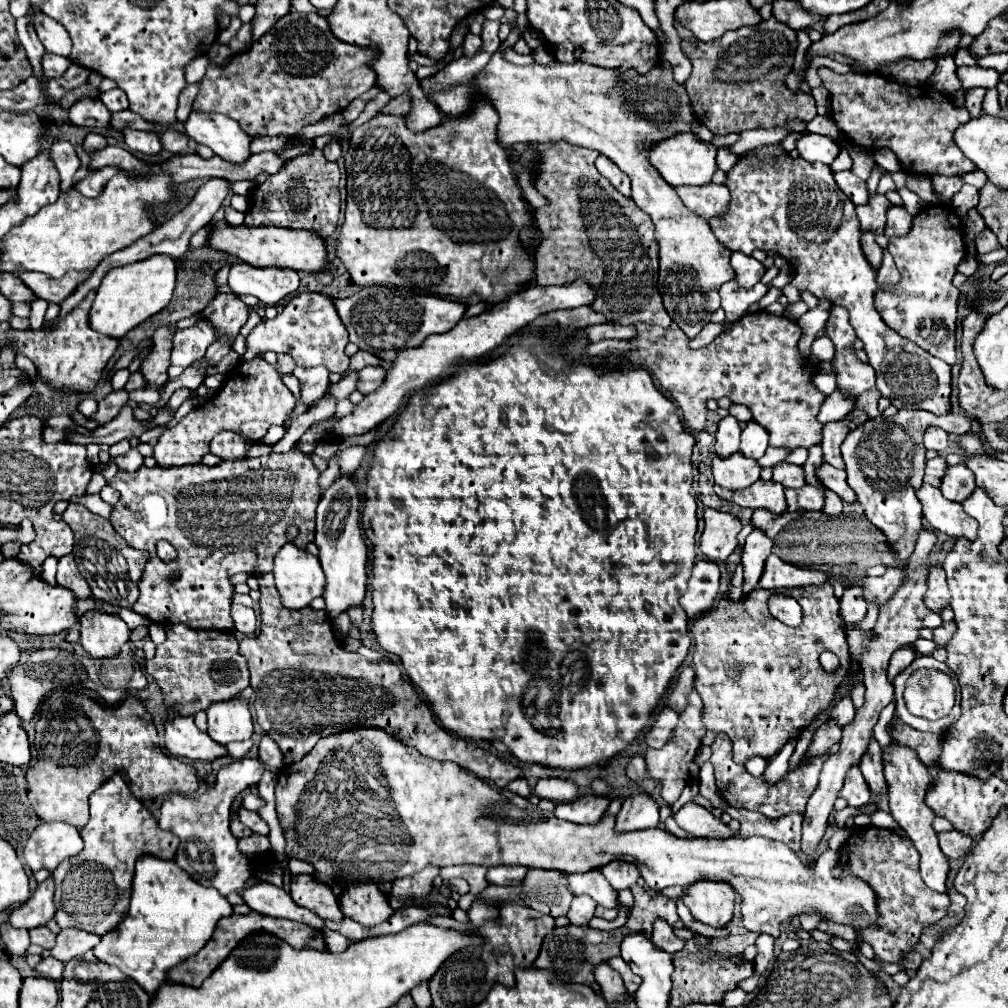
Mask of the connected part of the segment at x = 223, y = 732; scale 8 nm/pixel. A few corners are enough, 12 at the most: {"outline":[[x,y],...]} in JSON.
{"outline":[[244,698],[206,708],[208,736],[218,744],[254,732]]}

